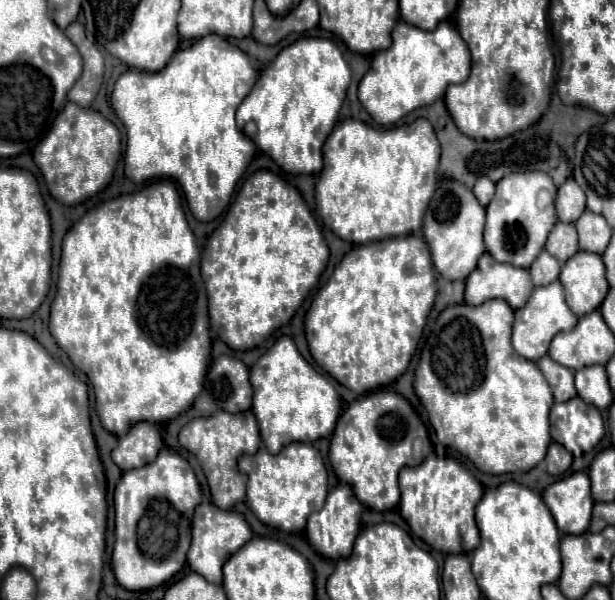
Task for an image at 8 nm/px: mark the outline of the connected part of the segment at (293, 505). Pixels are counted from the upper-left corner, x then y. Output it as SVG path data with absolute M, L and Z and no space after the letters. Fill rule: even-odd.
M293 442L279 454L259 450L253 456L241 456L237 466L239 472L247 476L247 504L267 526L285 532L301 532L307 522L307 514L311 514L311 510L319 510L319 506L323 506L323 498L327 498L327 468L319 450L309 444Z

